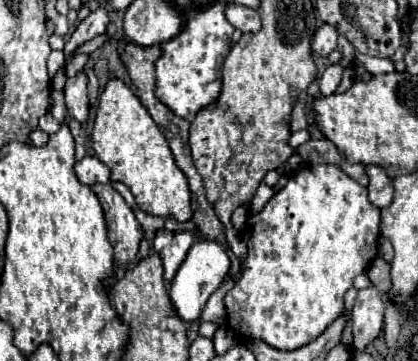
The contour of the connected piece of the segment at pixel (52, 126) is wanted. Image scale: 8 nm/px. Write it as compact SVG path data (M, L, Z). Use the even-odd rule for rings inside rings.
M45 114L43 118L39 118L39 128L43 130L43 132L47 132L47 134L55 134L57 130L59 130L59 122L51 116L51 114Z

